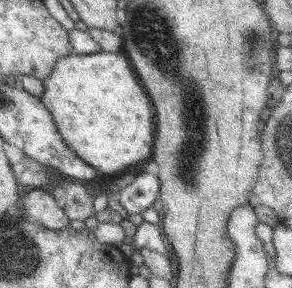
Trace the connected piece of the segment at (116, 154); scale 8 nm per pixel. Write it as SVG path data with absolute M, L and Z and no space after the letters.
M100 50L94 54L70 54L56 60L54 70L44 80L42 103L46 105L60 128L64 142L76 150L76 154L86 164L96 168L100 174L114 175L126 172L130 168L144 165L151 160L152 144L154 144L154 104L146 90L142 88L140 79L124 54L112 54Z

